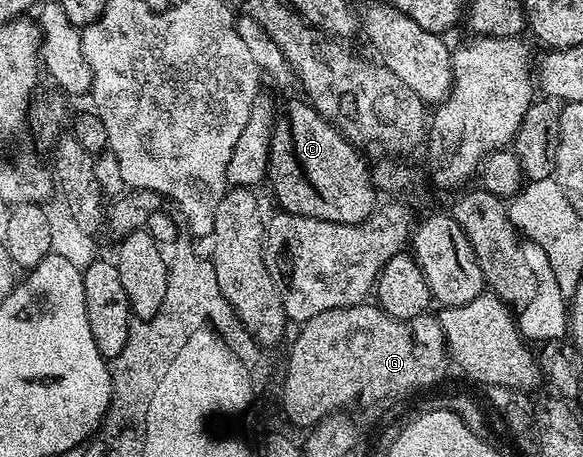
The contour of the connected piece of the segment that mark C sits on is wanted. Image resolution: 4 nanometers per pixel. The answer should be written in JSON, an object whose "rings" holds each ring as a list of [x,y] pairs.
{"rings":[[[298,99],[276,114],[267,181],[273,184],[273,193],[281,204],[278,206],[286,213],[358,225],[366,221],[379,204],[370,166],[365,166],[360,156],[364,157],[357,146],[347,141],[329,120],[315,112],[309,102]]]}

